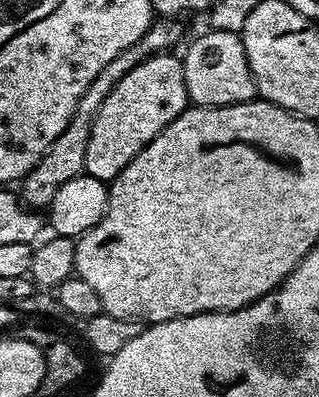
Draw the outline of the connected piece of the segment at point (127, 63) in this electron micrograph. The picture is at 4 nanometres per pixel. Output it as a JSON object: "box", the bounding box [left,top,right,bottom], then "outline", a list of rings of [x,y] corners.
{"box":[19,18,181,210],"outline":[[[173,18],[154,19],[143,34],[140,44],[123,50],[123,54],[119,54],[119,58],[111,58],[111,62],[107,62],[107,66],[103,66],[103,70],[99,70],[99,74],[95,74],[95,82],[91,82],[91,86],[87,86],[87,94],[83,94],[83,98],[79,98],[79,106],[75,110],[71,122],[67,122],[63,134],[59,134],[59,138],[55,138],[55,142],[51,142],[51,146],[43,154],[41,161],[26,174],[24,180],[20,181],[19,195],[28,207],[34,210],[48,209],[51,198],[55,198],[59,186],[63,186],[63,182],[71,182],[71,178],[84,173],[87,142],[91,138],[91,126],[99,114],[99,106],[103,106],[103,102],[107,102],[107,94],[111,94],[111,90],[123,78],[123,74],[127,74],[135,66],[139,66],[139,62],[143,62],[145,57],[165,54],[173,50],[173,47],[181,40],[181,28],[177,23],[178,21]]]}

